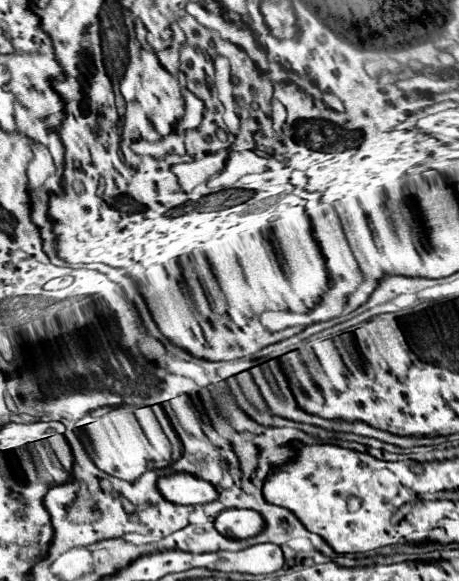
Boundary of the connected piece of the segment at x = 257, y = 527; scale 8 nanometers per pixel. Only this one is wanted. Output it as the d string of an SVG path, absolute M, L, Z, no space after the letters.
M230 508L218 514L214 526L226 538L250 538L260 534L262 528L266 528L266 522L262 520L260 512Z

